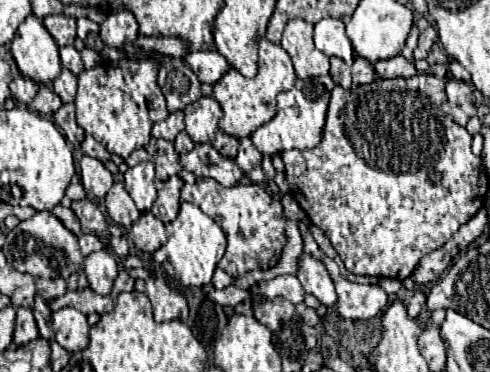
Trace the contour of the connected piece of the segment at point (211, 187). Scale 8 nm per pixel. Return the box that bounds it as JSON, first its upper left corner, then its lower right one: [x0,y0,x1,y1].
[180,179,286,279]

